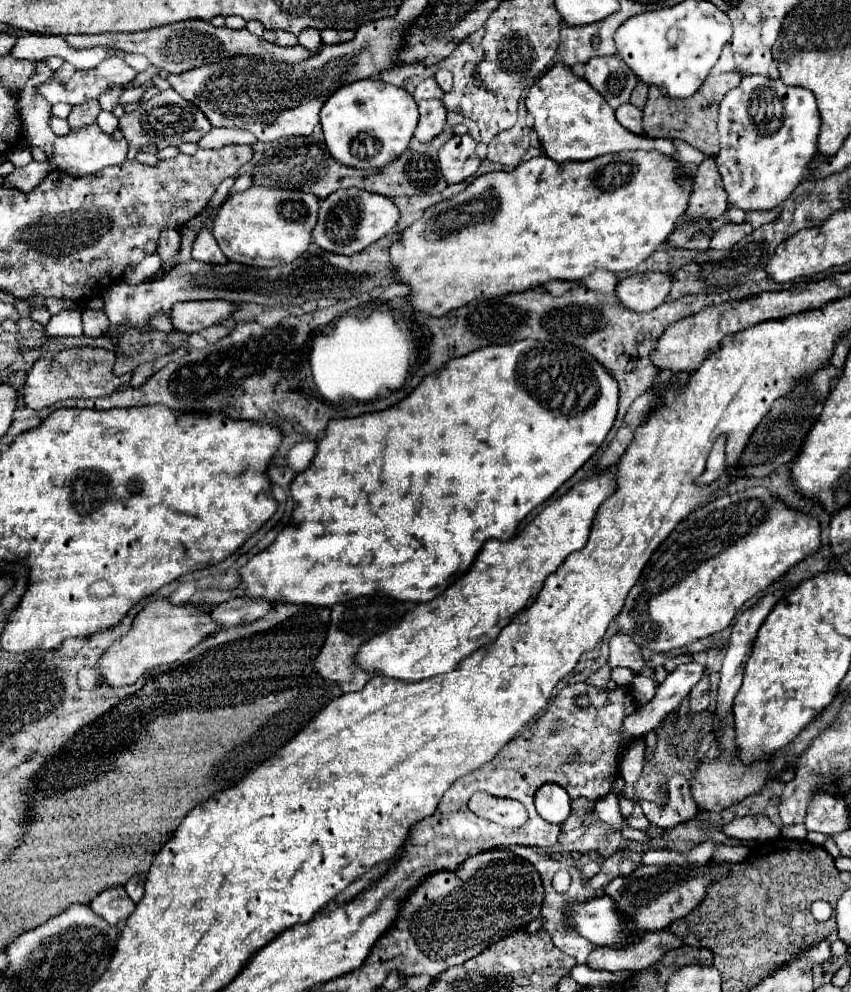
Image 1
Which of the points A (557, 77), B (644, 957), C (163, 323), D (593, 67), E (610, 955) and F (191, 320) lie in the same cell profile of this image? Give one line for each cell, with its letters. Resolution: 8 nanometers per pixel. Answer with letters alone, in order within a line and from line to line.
A
B E
C
D
F

